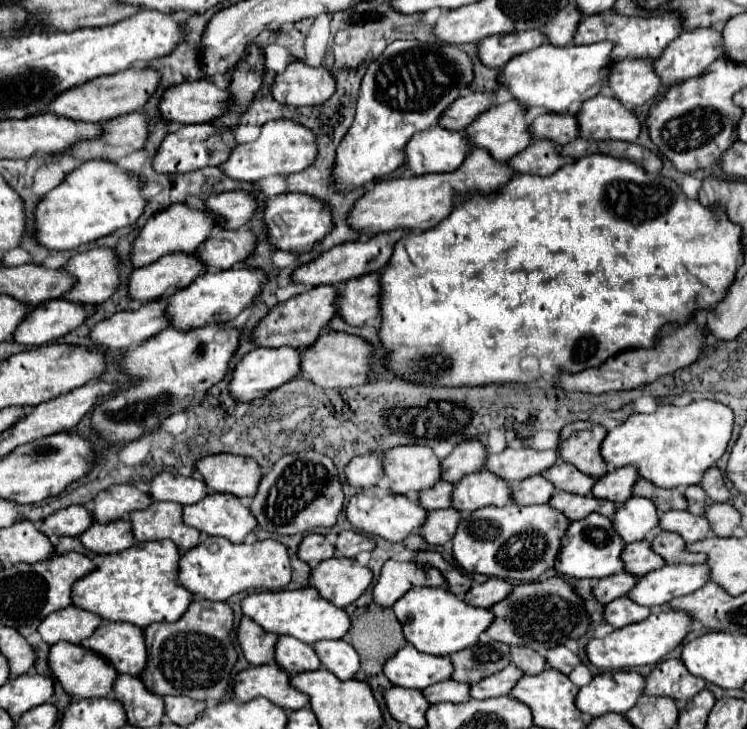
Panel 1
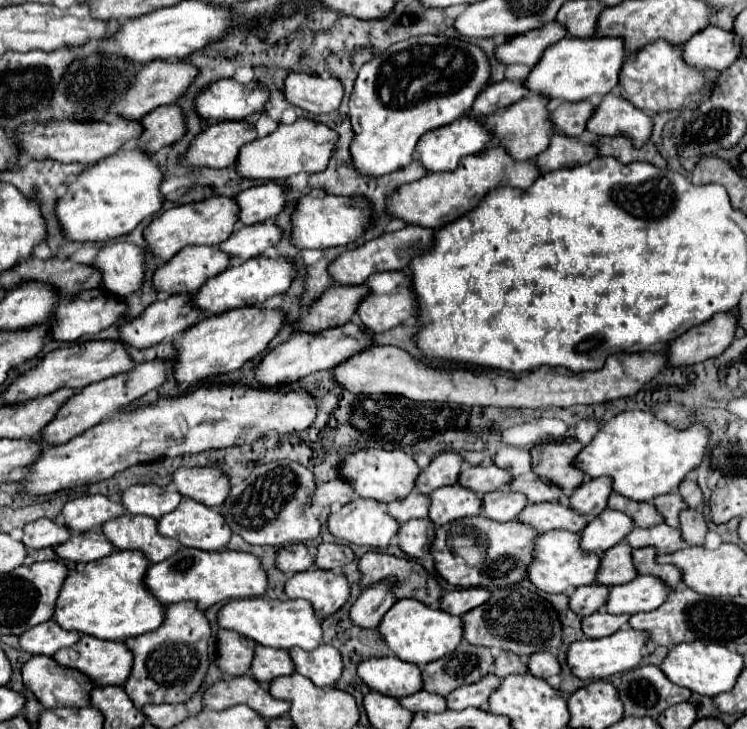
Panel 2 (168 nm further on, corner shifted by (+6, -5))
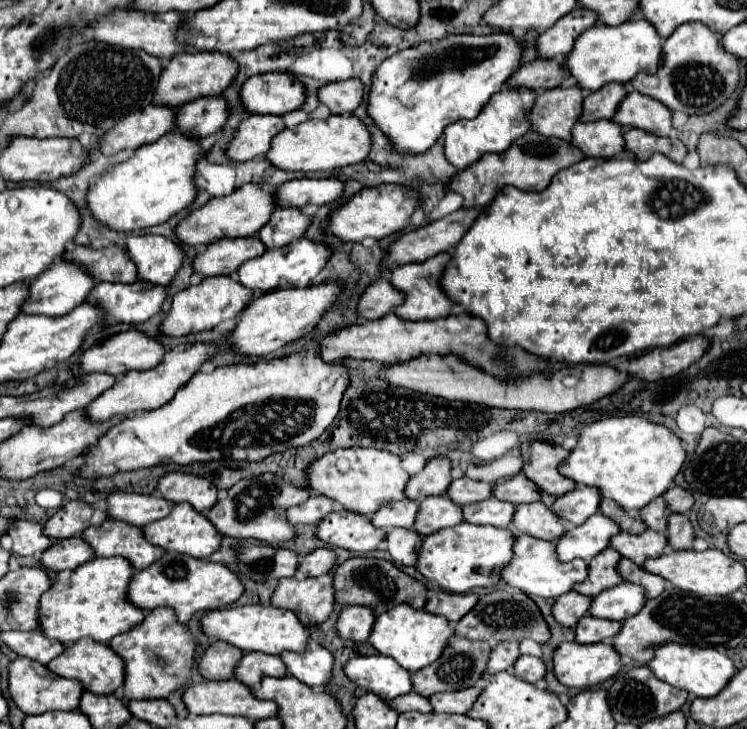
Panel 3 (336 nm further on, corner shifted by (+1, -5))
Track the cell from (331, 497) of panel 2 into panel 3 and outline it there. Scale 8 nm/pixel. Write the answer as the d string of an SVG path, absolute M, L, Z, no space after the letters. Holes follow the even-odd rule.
M311 495L305 503L287 509L287 521L291 525L299 525L299 523L319 523L329 511L333 511L331 499L323 499L323 497Z

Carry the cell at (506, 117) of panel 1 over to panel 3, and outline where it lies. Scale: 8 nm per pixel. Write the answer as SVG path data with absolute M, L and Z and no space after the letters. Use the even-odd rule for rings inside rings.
M555 87L539 93L529 121L533 129L547 137L571 139L571 129L579 121L583 111L583 89L581 87Z

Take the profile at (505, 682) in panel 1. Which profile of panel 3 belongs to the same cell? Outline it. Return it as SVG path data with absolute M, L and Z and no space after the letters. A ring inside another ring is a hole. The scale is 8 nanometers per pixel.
M469 687L467 691L453 693L435 693L429 697L429 703L435 713L465 713L471 709L475 695L479 695L481 687Z

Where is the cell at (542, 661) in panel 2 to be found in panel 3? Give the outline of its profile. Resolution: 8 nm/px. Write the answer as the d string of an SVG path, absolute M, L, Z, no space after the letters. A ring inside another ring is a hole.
M521 655L513 665L513 675L527 683L537 683L545 677L545 663L539 657Z

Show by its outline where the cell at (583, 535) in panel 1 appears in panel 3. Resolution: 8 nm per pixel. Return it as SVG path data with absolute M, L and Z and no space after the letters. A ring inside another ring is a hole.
M519 535L515 537L513 545L513 559L507 567L501 571L501 581L509 587L521 589L527 595L537 597L559 597L563 593L569 593L575 583L581 583L587 579L587 563L583 559L575 559L571 563L559 563L555 559L555 543L535 539L531 535Z

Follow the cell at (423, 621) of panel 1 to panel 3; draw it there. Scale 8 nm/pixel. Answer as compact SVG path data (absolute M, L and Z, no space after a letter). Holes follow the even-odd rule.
M393 607L391 611L379 615L373 623L369 643L387 657L393 657L403 669L409 673L415 673L427 665L431 665L439 655L443 653L443 647L447 647L447 639L451 639L453 631L449 629L449 621L431 615L427 611L417 611L413 607Z

